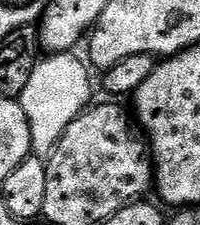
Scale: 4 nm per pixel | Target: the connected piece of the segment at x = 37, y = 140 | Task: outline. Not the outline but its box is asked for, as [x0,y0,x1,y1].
[19,52,93,157]

